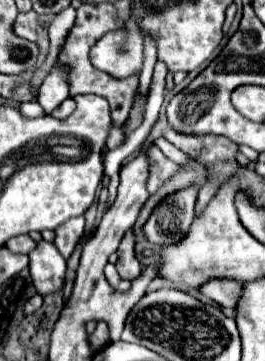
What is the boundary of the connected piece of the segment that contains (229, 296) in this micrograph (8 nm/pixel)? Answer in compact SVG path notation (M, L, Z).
M212 280L212 282L204 284L200 290L204 296L212 298L220 306L234 308L238 294L242 292L242 286L240 286L240 282L234 282L234 280Z

